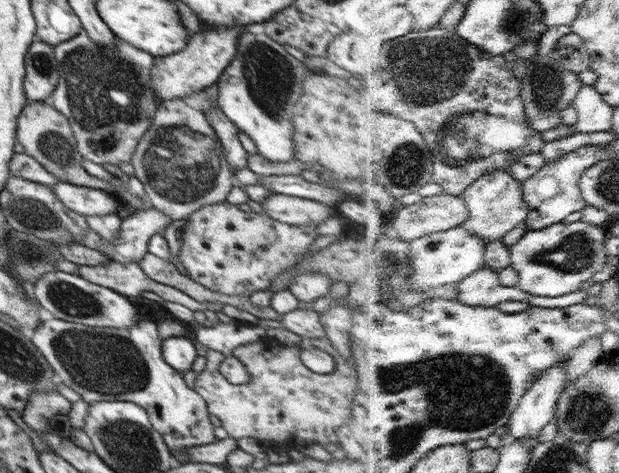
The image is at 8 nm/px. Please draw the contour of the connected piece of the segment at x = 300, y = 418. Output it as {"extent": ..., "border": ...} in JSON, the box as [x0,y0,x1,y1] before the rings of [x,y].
{"extent":[193,345,357,449],"border":[[[295,345],[289,346],[289,374],[249,374],[248,382],[235,385],[219,371],[219,365],[225,360],[225,356],[217,350],[209,349],[205,368],[198,374],[193,390],[203,397],[207,410],[221,420],[223,428],[235,439],[257,438],[263,444],[277,446],[285,442],[298,449],[303,449],[310,443],[338,443],[335,430],[341,428],[341,424],[347,424],[349,418],[353,418],[351,408],[357,392],[357,371],[341,355],[333,354],[337,362],[334,370],[328,374],[315,373],[303,364],[299,358],[300,351]]]}

